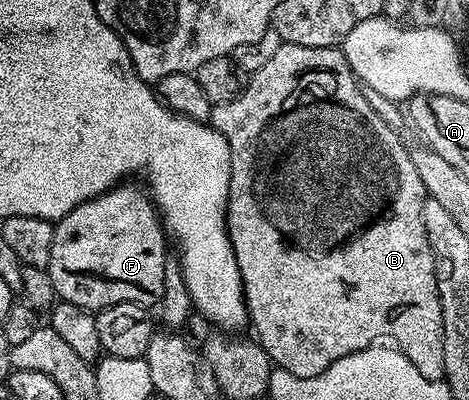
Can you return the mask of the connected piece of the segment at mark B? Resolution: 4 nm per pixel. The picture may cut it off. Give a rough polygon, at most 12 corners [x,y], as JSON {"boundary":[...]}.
{"boundary":[[341,49],[211,105],[277,369],[446,365],[399,131]]}

